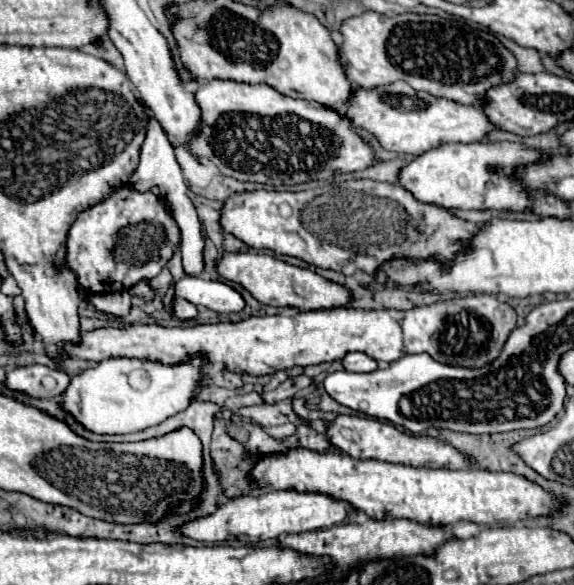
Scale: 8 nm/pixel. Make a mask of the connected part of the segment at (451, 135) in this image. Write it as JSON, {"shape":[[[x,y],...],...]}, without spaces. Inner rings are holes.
{"shape":[[[401,80],[371,90],[355,88],[345,104],[343,116],[349,118],[351,128],[363,128],[371,132],[385,150],[413,156],[445,142],[477,142],[489,130],[493,130],[493,124],[485,118],[479,106],[463,106],[449,102],[447,98],[417,92]]]}

